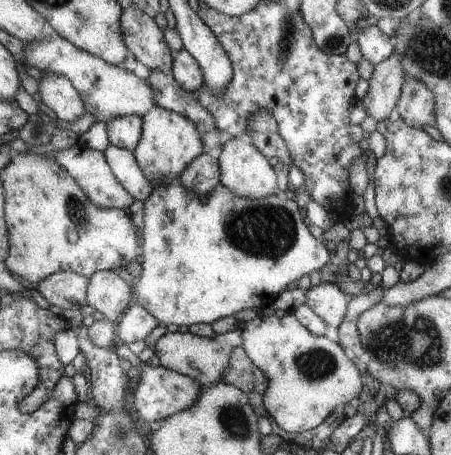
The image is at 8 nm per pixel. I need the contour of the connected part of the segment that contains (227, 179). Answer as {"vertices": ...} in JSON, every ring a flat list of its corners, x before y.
{"vertices":[[230,138,226,141,217,158,220,169,219,183,230,189,236,196,252,200,262,200,266,196,277,194,275,168,256,150,254,144,242,142,242,138]]}

